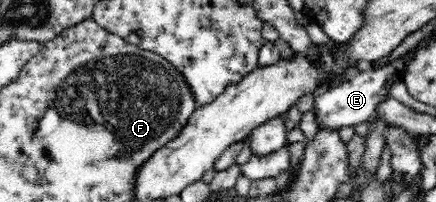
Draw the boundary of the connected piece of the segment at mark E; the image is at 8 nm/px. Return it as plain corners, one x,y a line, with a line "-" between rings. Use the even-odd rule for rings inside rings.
417,50
410,51
406,55
378,68
370,67
356,72
344,83
339,83
332,90
324,91
315,100
314,112
322,128
336,128
339,132
342,127
355,127
358,123
371,121
380,103
383,103
390,96
388,91
394,83
402,81
402,75
408,70
408,63
412,61
412,55

